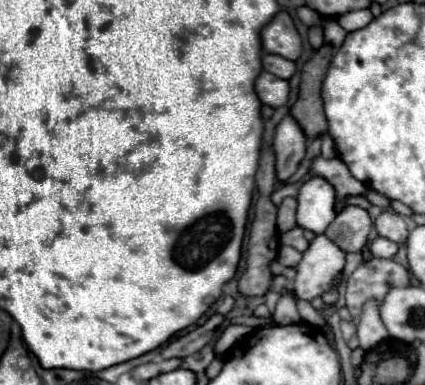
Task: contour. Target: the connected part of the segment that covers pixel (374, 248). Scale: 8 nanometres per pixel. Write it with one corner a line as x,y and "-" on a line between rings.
377,237
375,241
371,241
371,253
373,257
385,257
385,259
391,259
395,253
397,253
399,245
389,241
389,239
383,239
383,237

